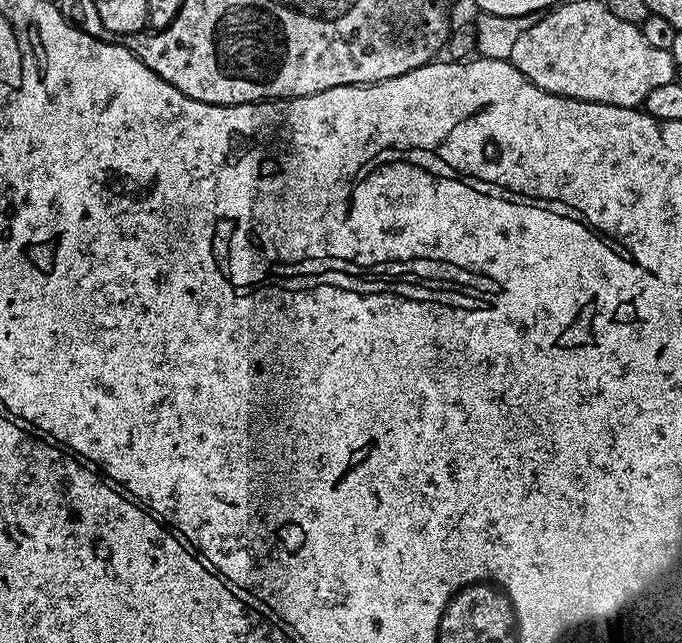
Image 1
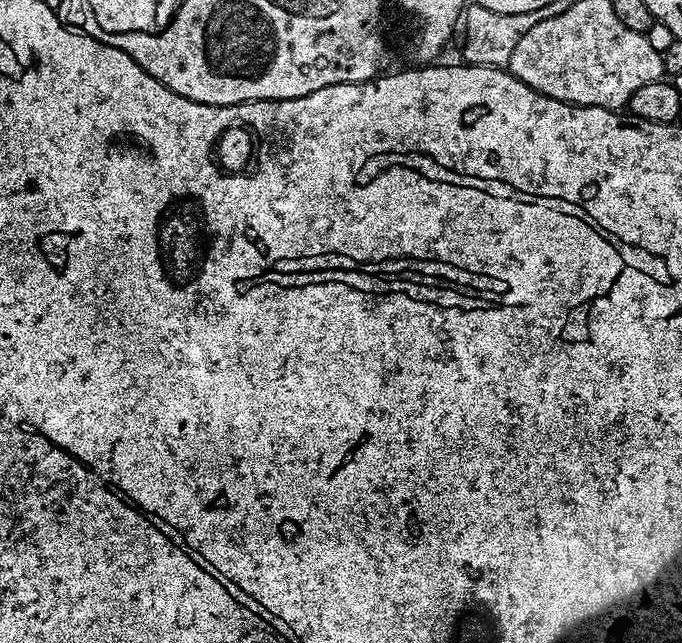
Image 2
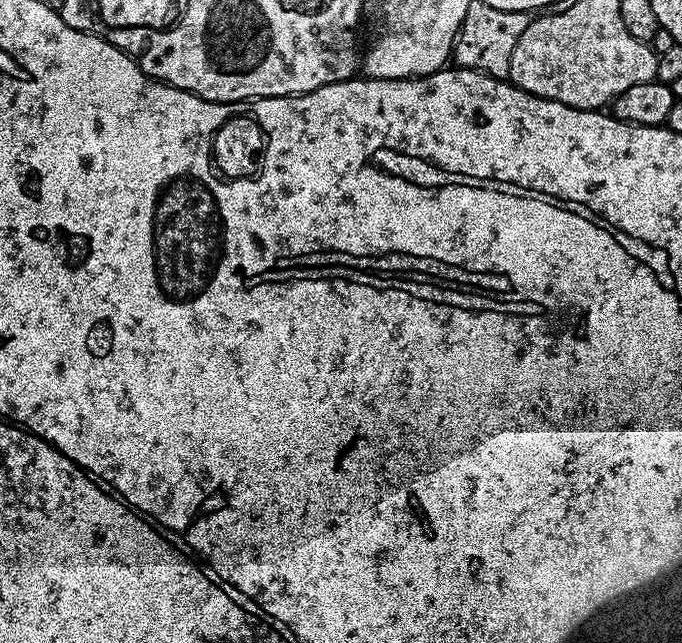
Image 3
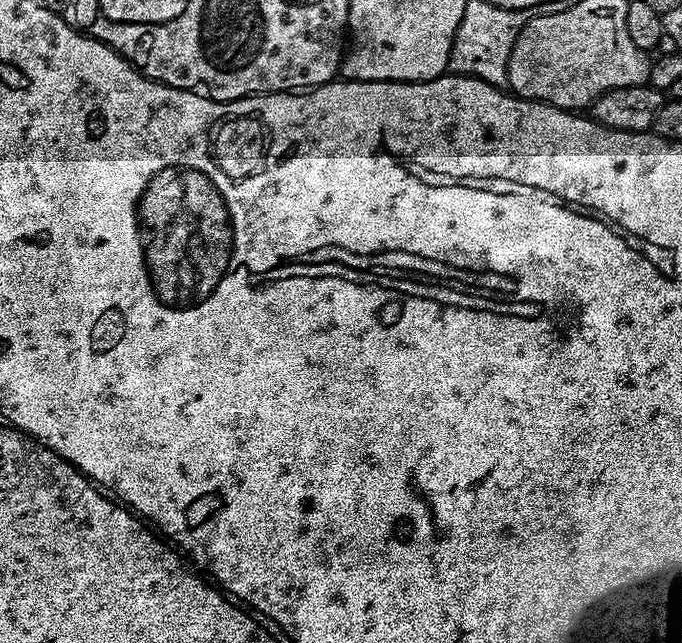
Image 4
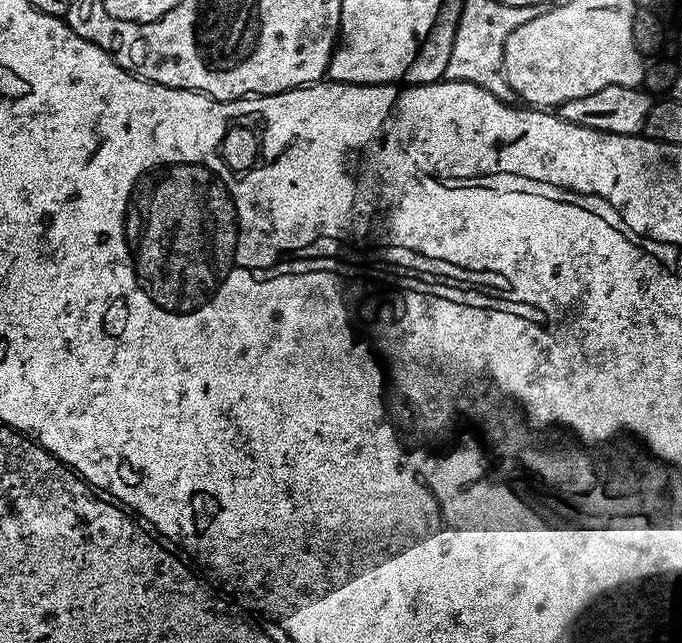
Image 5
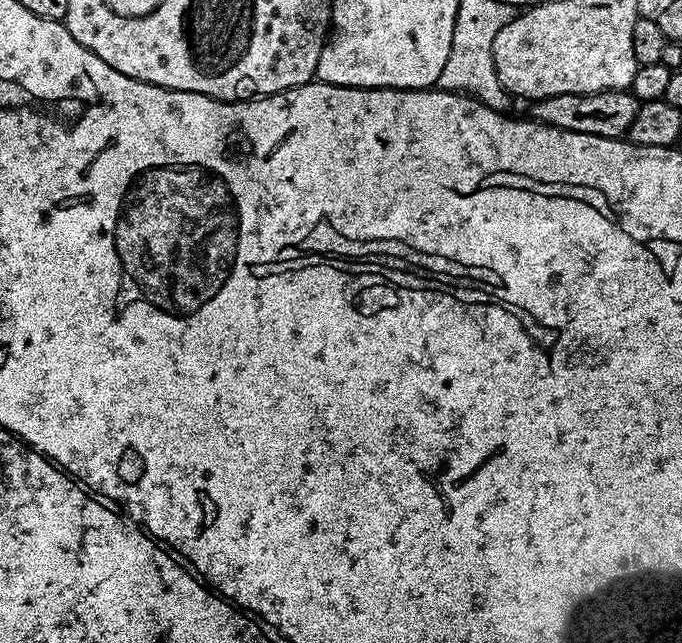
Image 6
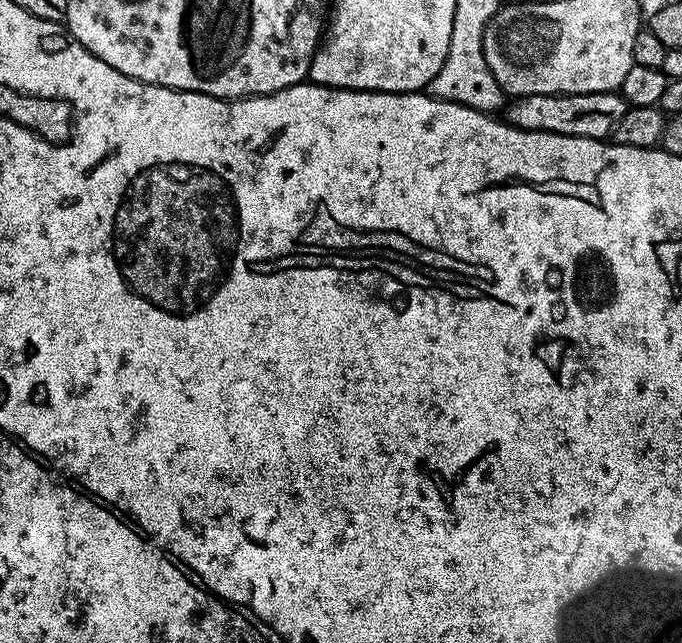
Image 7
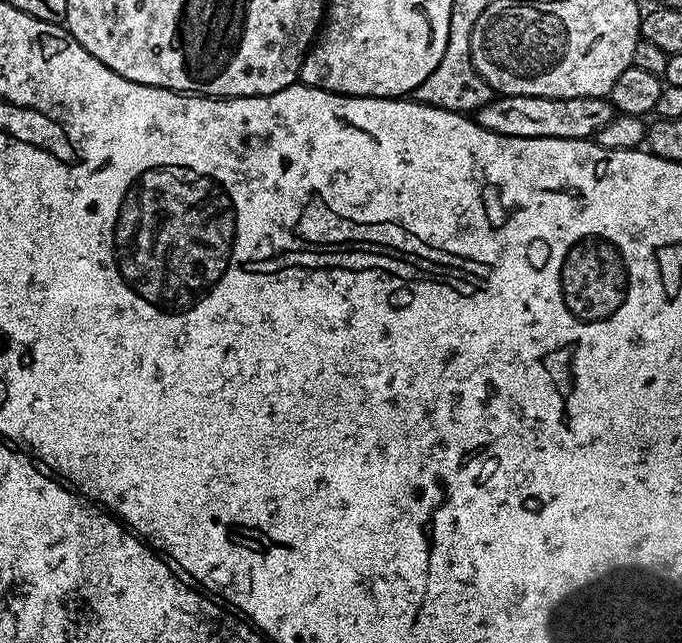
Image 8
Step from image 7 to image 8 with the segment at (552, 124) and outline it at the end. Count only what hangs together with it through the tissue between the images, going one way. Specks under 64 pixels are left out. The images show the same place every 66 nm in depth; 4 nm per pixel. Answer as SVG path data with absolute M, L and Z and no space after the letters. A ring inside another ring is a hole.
M497 95L486 106L482 106L474 114L475 120L486 130L499 136L510 138L566 138L567 140L587 140L595 137L606 122L610 122L614 115L611 99L603 96L594 98L546 98L545 96L501 96Z

